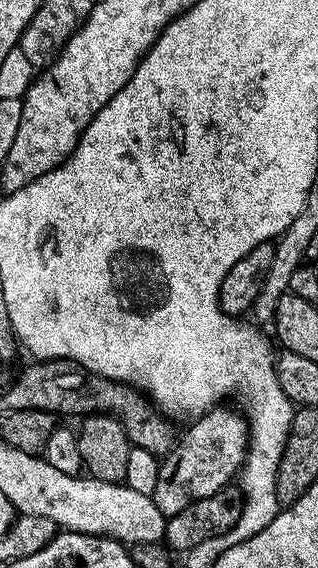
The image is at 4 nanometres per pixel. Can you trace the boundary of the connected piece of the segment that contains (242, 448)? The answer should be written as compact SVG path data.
M218 406L209 412L204 412L201 416L192 421L193 424L185 432L185 437L180 437L179 442L174 443L172 452L160 461L158 470L158 482L155 483L155 490L152 494L155 506L167 518L179 514L179 510L187 510L195 502L203 498L211 498L220 488L226 487L229 480L238 475L242 464L245 462L245 454L249 451L249 426L240 411L225 408L229 406Z

